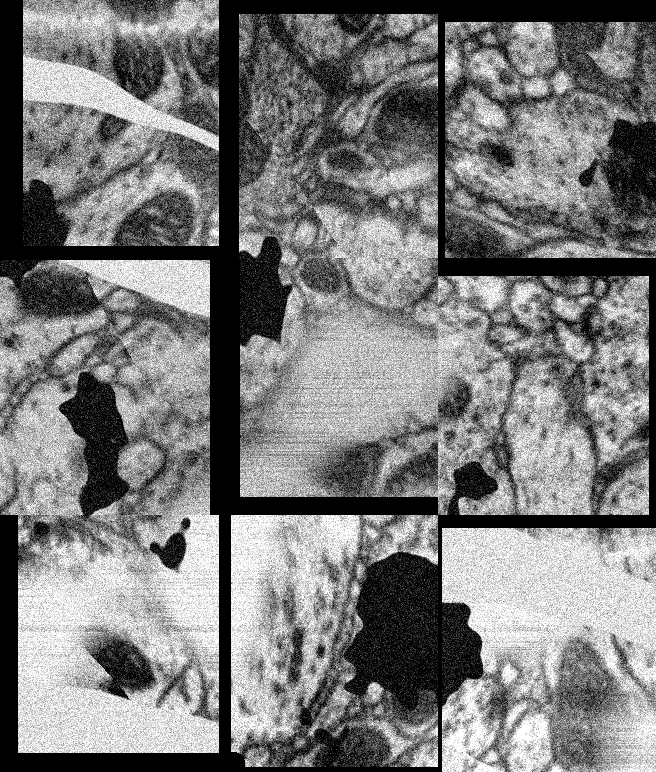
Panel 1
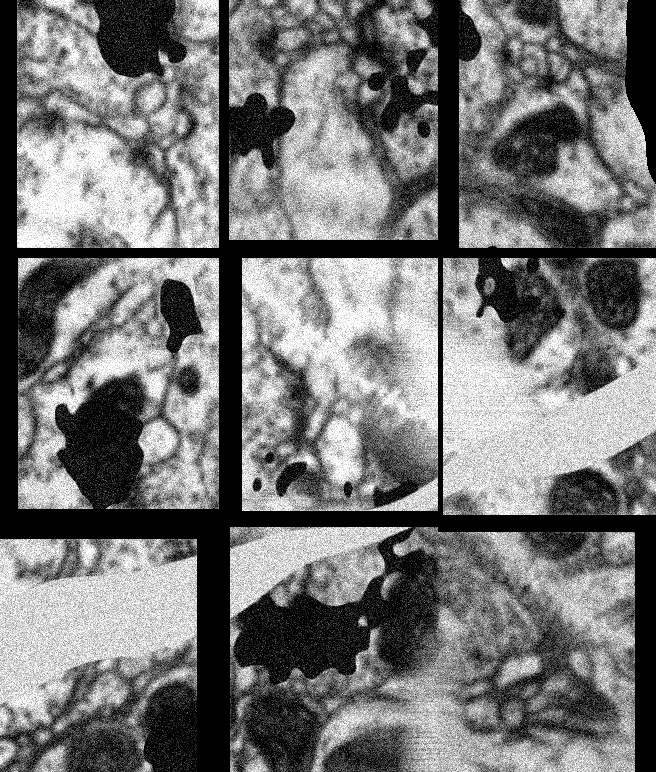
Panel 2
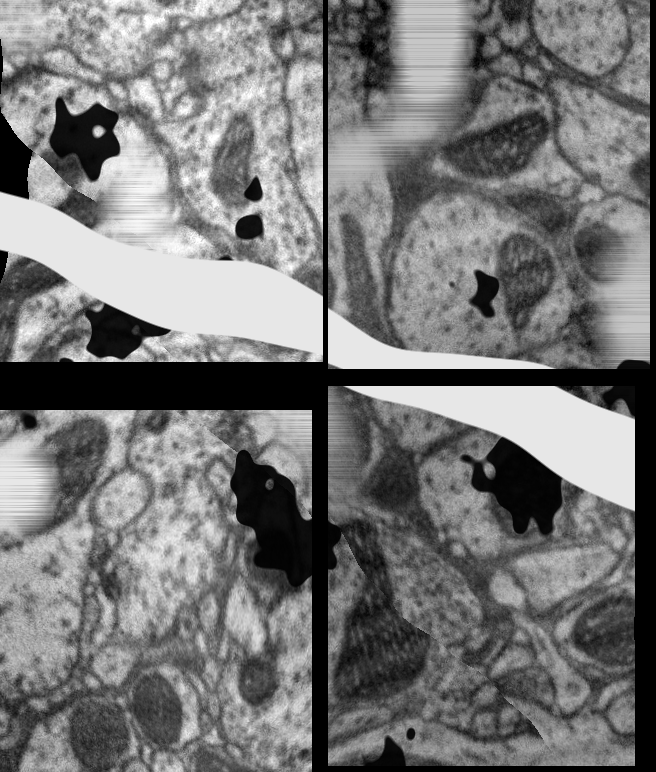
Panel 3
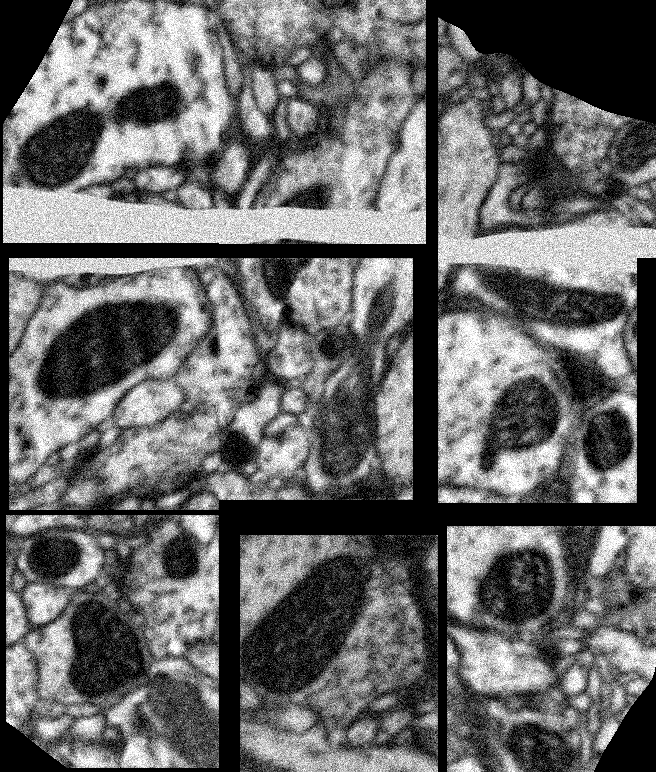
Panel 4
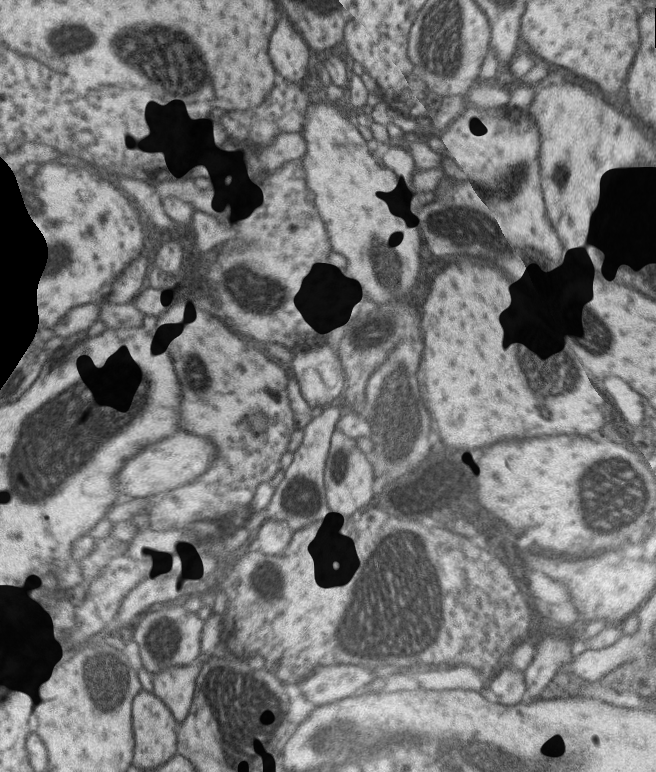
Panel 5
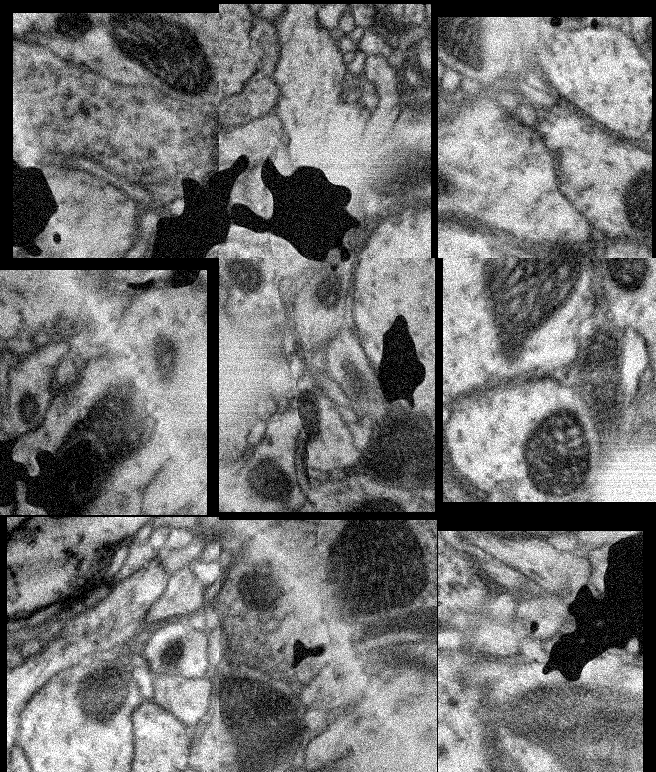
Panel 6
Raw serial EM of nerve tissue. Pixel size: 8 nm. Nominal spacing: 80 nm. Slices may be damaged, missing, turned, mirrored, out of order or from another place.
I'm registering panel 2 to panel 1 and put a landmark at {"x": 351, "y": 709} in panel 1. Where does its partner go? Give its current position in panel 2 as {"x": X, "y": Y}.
{"x": 107, "y": 713}

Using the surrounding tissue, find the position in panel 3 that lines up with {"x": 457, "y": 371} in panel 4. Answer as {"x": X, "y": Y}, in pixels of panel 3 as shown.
{"x": 448, "y": 258}

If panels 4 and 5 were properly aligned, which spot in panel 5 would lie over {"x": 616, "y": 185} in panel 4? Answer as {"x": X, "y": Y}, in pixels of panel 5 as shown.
{"x": 453, "y": 88}

